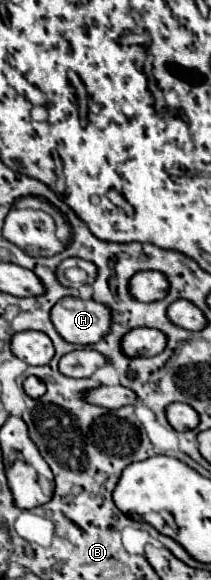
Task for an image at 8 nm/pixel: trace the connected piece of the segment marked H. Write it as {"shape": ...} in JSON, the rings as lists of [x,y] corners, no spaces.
{"shape":[[[64,298],[52,308],[52,322],[70,344],[94,344],[110,332],[112,312],[96,300]]]}

